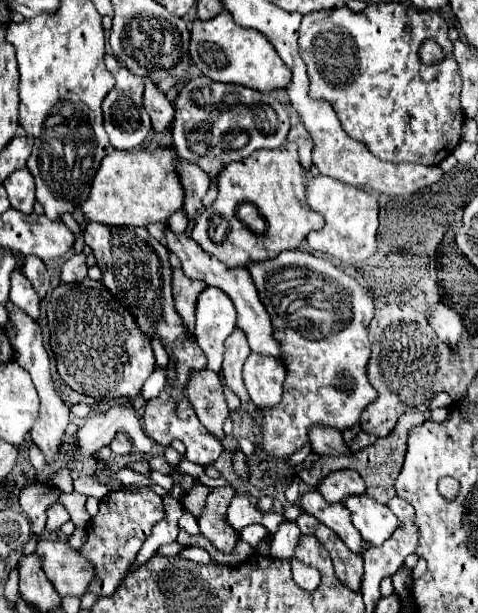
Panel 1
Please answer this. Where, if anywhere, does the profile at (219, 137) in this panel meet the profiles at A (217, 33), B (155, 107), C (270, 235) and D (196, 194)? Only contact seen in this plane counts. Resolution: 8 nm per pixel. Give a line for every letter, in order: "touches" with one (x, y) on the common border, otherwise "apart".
A: touches (236, 83)
B: touches (173, 114)
C: touches (246, 156)
D: touches (195, 163)

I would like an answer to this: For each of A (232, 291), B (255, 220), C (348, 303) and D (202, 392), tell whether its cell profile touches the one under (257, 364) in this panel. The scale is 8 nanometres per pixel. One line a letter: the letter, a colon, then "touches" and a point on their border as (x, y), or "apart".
A: touches (266, 354)
B: apart
C: touches (282, 388)
D: apart

